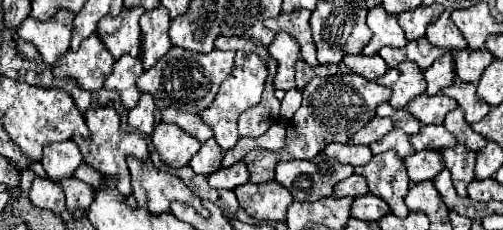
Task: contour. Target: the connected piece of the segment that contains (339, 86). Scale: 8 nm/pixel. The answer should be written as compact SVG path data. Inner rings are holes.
M356 73L312 79L302 91L302 107L296 111L294 121L288 119L286 123L286 147L280 151L254 149L244 157L244 163L250 171L250 181L272 181L276 163L288 159L314 159L328 143L348 143L352 135L376 115L376 107L382 101L390 101L390 93L392 91L388 87L380 87L378 83L368 81Z

